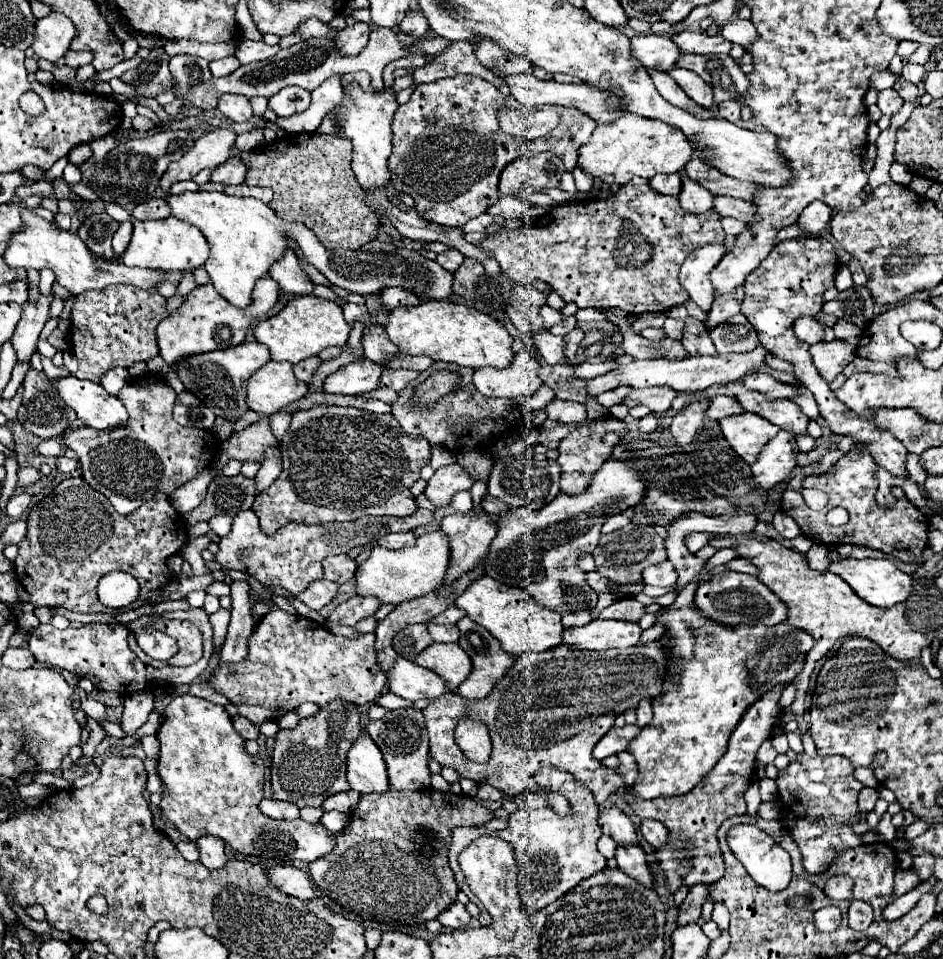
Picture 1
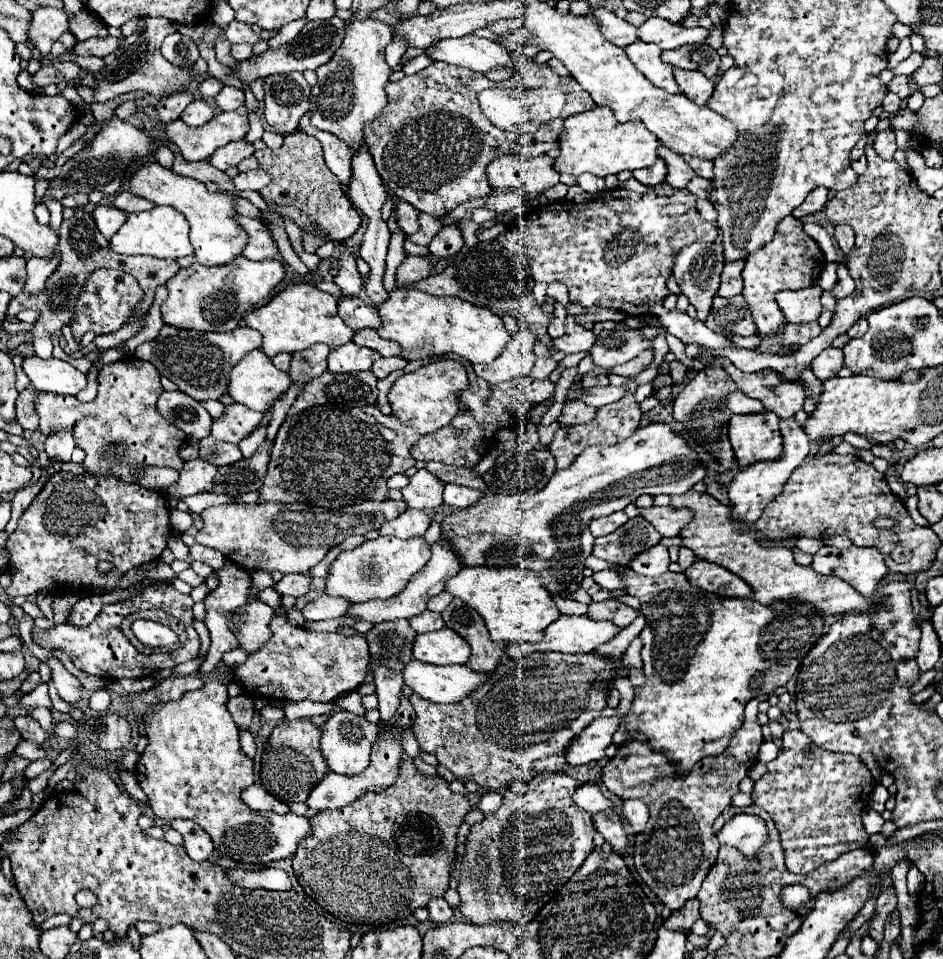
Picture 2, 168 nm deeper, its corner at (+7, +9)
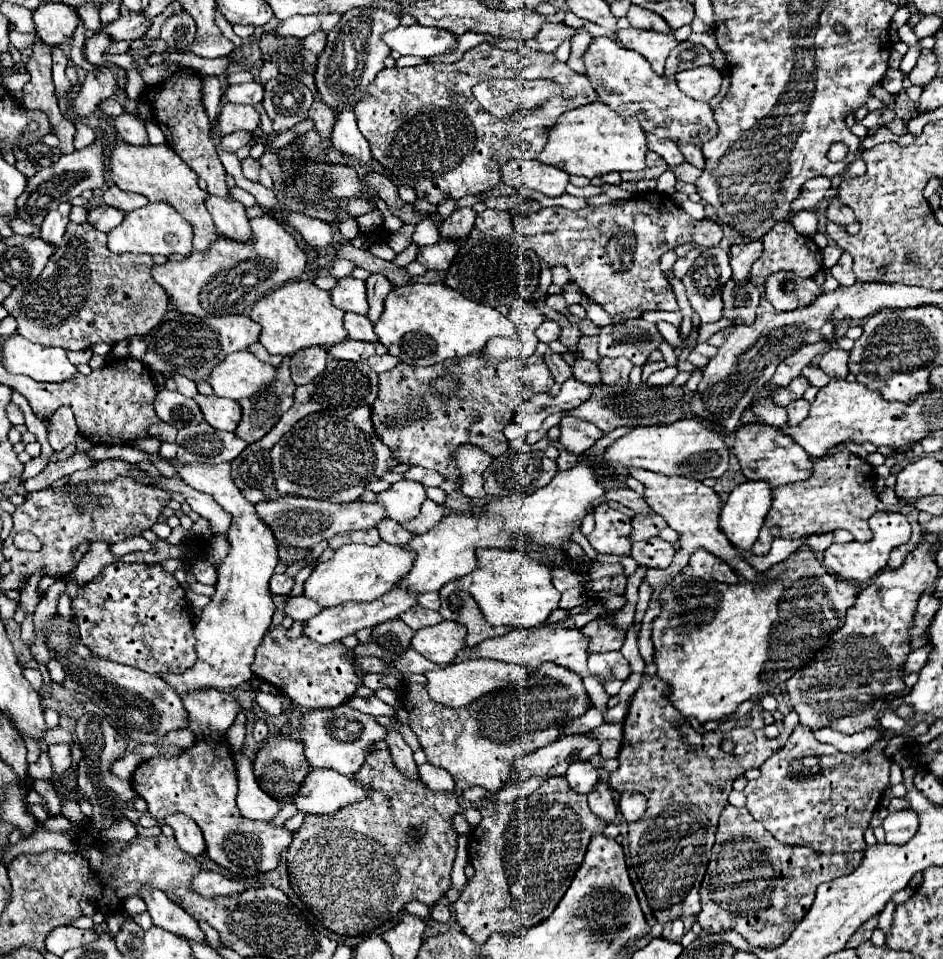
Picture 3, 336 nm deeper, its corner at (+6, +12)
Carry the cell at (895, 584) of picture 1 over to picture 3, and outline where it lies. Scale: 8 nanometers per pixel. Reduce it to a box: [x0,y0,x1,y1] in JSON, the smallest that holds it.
[823,512,911,584]

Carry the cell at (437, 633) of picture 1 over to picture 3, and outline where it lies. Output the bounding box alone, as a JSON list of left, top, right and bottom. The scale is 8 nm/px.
[399,606,443,630]

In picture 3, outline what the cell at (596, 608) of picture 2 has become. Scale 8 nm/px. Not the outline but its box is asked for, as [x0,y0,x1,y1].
[583,618,625,654]

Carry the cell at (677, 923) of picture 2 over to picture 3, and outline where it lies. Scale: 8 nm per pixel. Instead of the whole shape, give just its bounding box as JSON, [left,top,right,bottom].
[663,916,697,942]

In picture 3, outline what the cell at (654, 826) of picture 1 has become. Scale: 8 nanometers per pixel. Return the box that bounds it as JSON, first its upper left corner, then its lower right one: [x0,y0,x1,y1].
[619,792,647,822]

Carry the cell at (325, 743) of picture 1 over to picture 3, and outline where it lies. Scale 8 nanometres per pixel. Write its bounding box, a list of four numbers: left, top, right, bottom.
[253,736,309,804]

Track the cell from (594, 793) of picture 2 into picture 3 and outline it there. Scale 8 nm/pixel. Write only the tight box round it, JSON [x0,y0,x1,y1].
[565,760,599,794]

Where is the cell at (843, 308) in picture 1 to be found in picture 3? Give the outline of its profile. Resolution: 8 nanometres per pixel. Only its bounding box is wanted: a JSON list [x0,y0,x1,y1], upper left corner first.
[831,252,855,286]

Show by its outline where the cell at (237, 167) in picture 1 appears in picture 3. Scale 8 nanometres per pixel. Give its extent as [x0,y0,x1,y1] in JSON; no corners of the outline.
[221,132,251,152]

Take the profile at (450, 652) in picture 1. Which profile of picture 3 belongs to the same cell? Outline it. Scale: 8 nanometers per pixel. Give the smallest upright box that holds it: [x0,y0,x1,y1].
[411,622,467,664]

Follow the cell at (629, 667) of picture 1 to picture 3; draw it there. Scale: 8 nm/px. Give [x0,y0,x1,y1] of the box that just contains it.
[403,662,587,794]

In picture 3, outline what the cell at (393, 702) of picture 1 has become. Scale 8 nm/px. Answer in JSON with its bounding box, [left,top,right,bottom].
[345,696,395,718]

